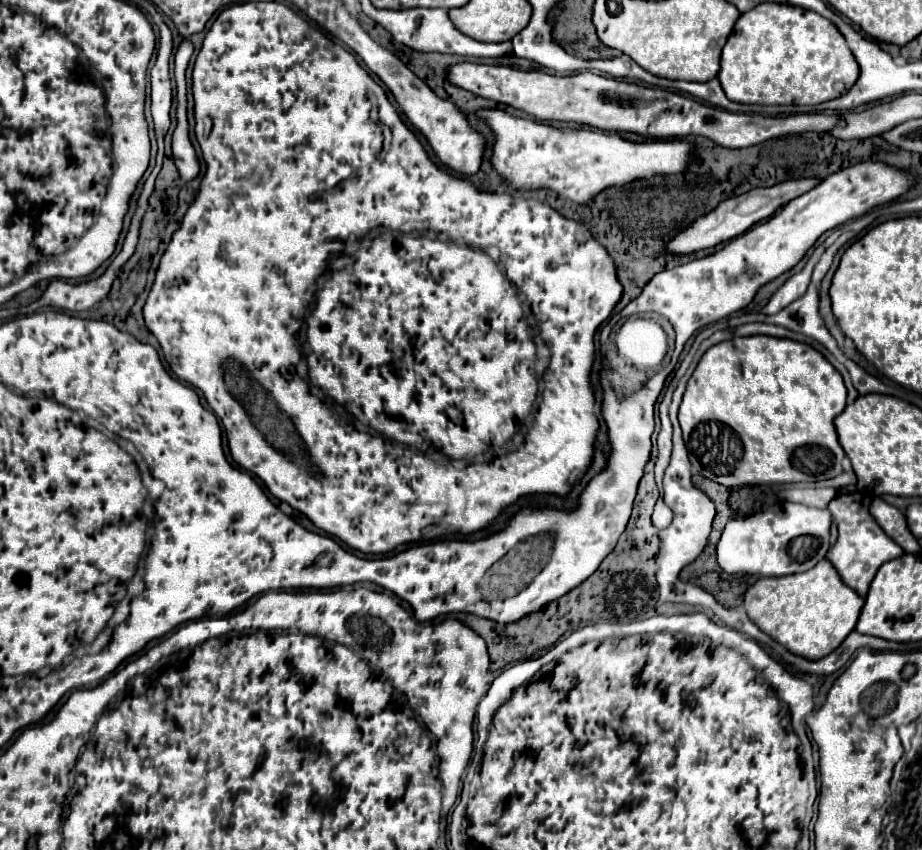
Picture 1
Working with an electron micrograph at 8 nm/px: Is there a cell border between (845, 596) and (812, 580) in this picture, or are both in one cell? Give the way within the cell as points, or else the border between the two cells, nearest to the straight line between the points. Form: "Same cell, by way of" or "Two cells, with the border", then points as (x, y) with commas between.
Same cell, by way of (827, 597)

